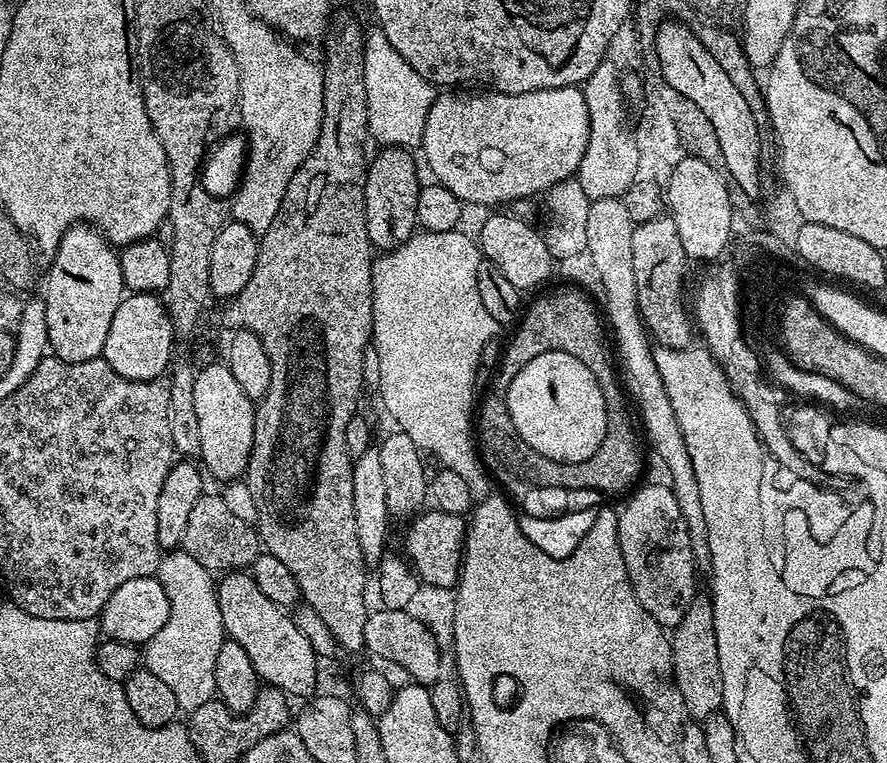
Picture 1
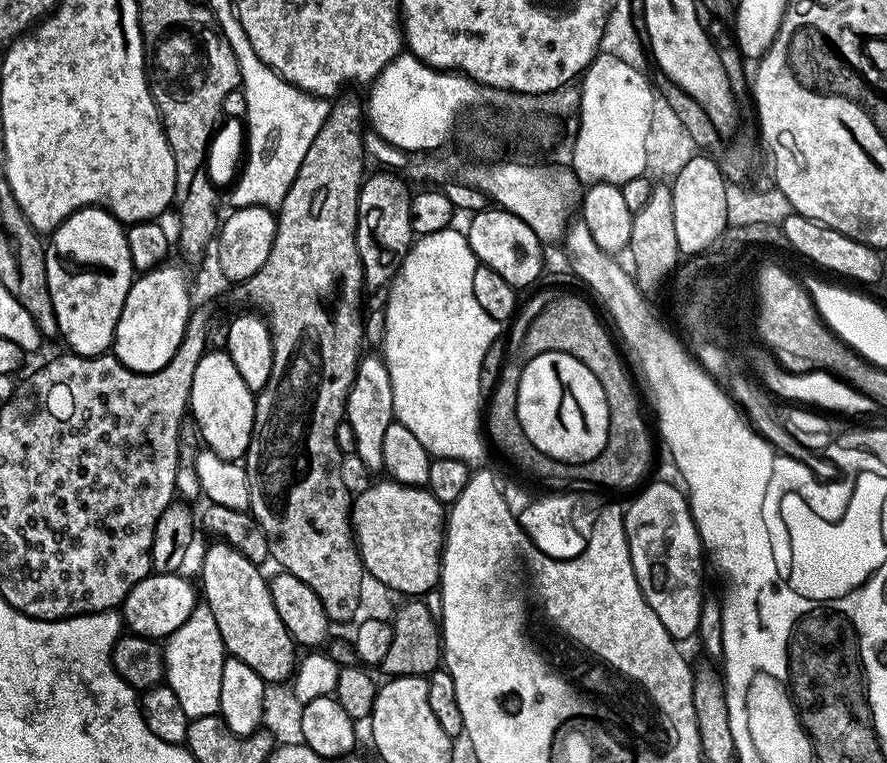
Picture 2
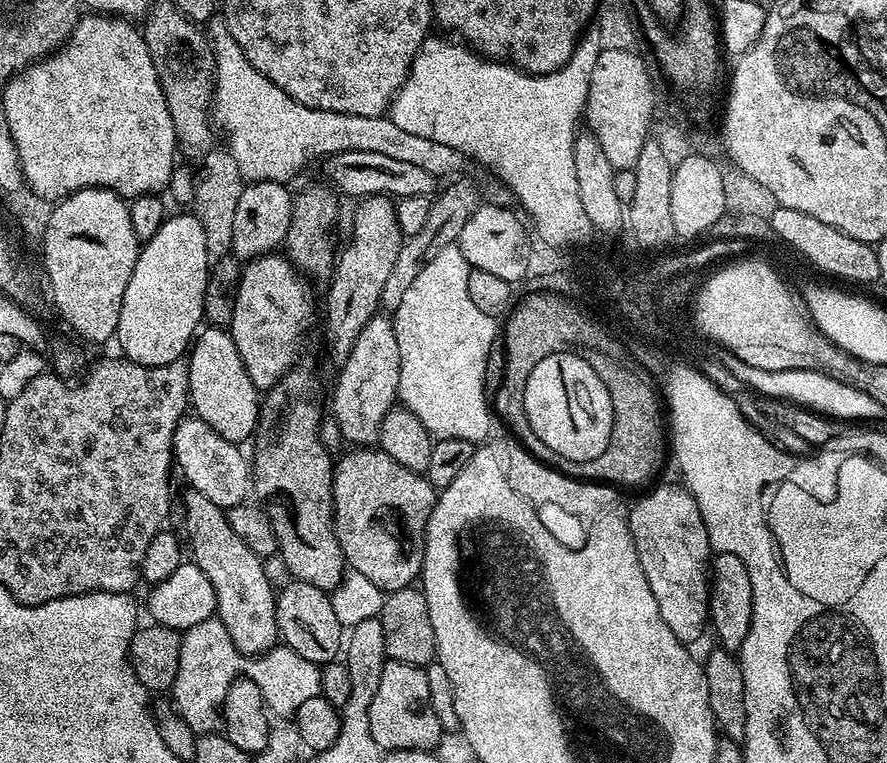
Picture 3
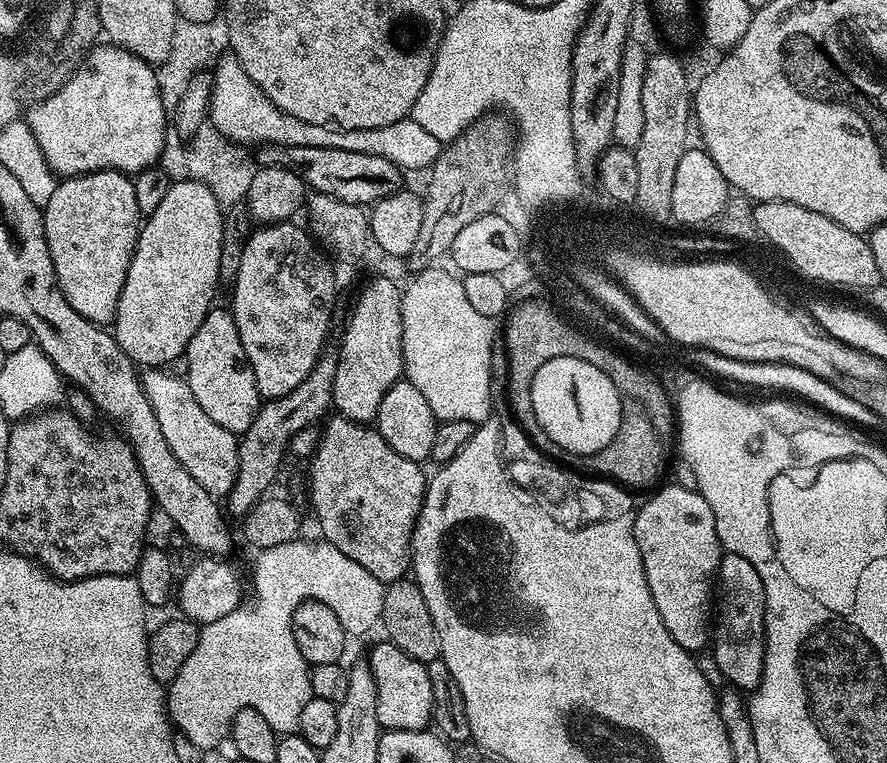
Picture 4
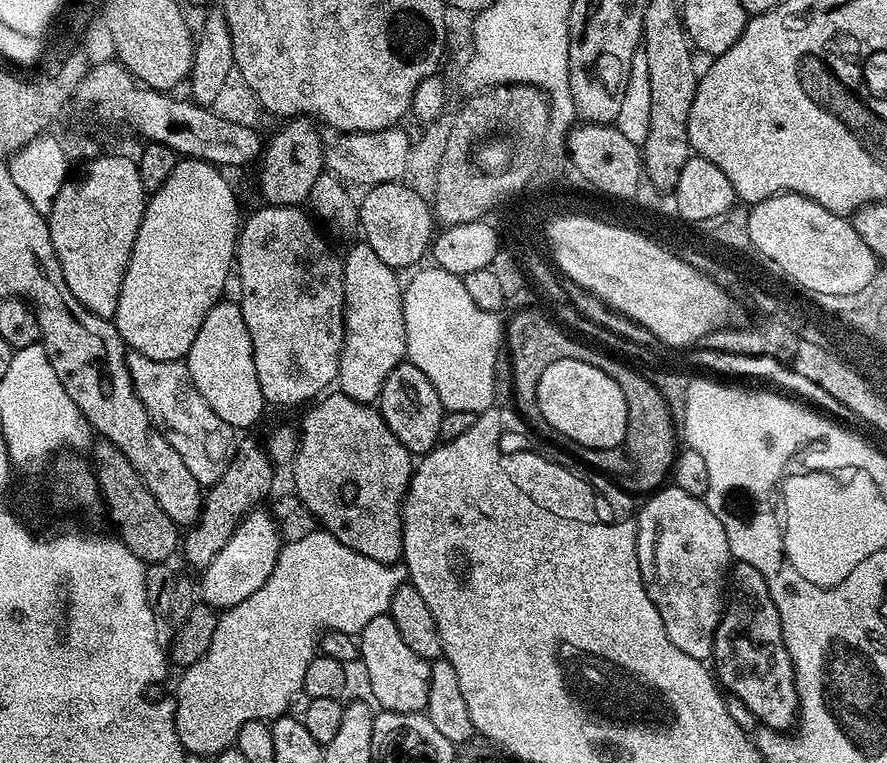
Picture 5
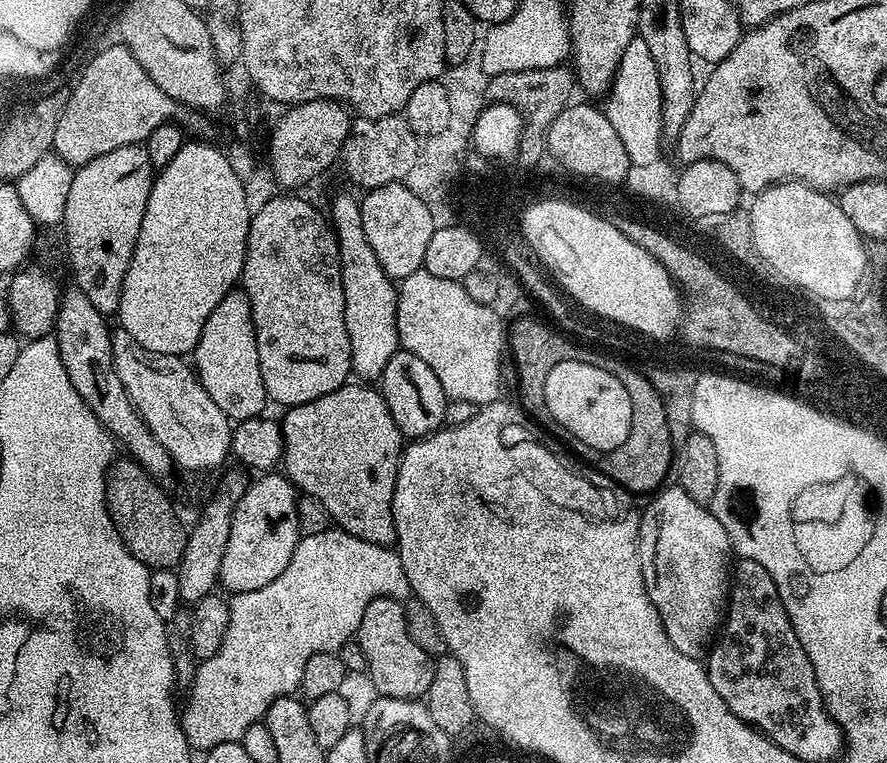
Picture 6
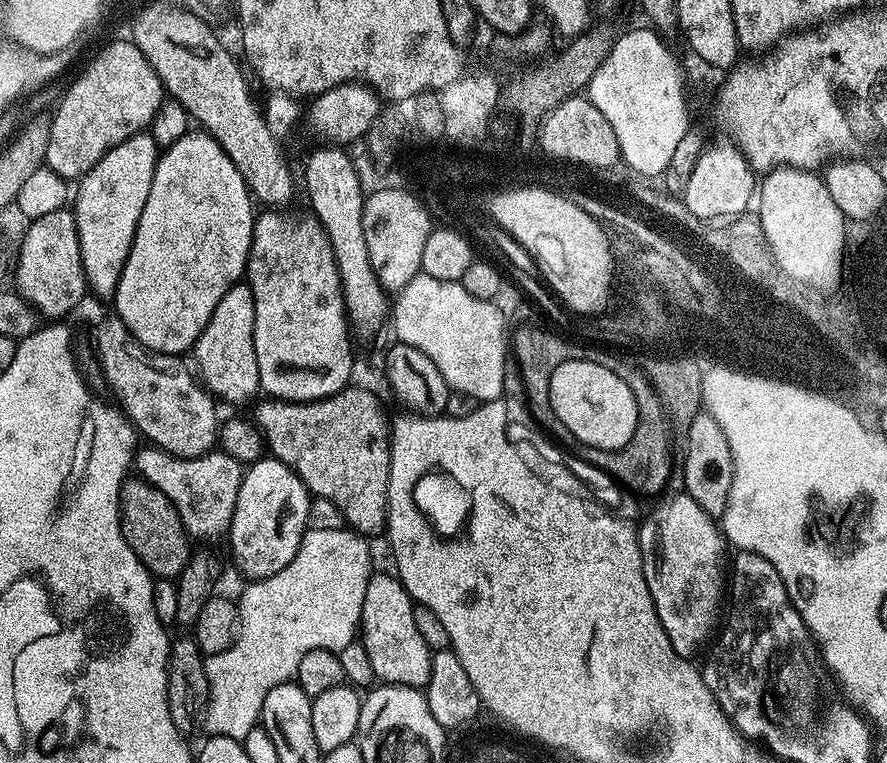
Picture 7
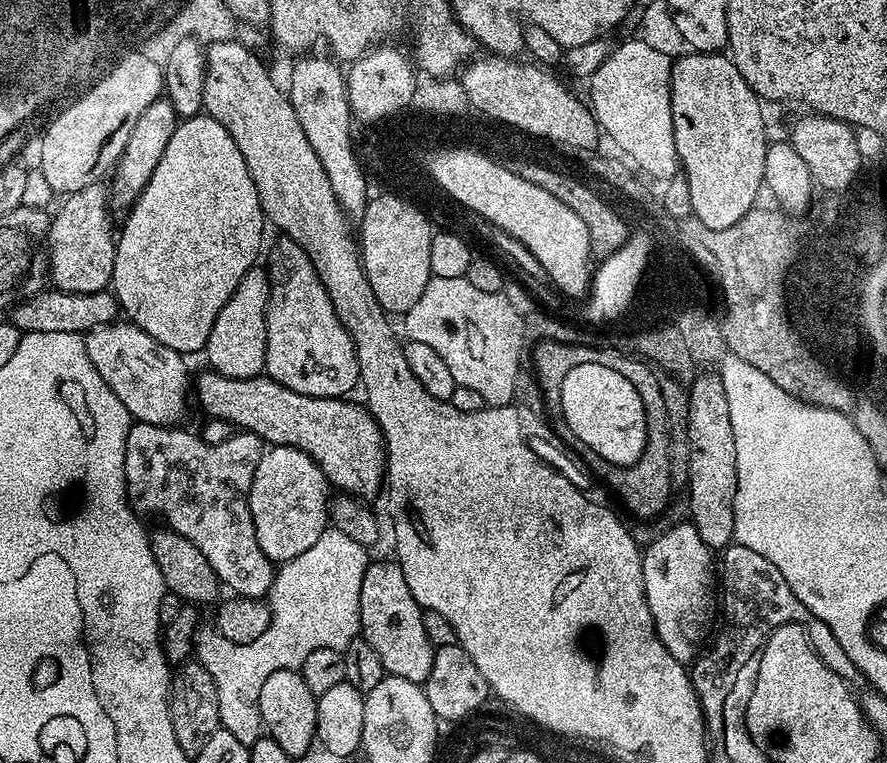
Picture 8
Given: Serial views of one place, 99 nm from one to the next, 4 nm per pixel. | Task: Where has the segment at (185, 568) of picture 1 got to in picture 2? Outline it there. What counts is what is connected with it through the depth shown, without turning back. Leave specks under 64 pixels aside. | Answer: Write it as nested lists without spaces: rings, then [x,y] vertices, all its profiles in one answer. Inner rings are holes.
[[[197,603],[196,608],[170,634],[162,644],[164,649],[164,680],[168,688],[174,690],[182,710],[186,710],[189,720],[203,716],[215,716],[220,710],[222,694],[222,666],[226,659],[222,634],[218,634],[218,622],[210,614],[207,604]]]

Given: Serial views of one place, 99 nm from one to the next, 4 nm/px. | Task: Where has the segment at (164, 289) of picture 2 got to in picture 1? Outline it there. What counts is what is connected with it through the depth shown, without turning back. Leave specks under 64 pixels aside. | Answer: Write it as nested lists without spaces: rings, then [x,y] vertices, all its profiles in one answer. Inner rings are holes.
[[[151,292],[125,295],[110,321],[102,359],[122,378],[131,380],[159,380],[169,371],[174,360],[172,324],[165,301],[159,295]]]

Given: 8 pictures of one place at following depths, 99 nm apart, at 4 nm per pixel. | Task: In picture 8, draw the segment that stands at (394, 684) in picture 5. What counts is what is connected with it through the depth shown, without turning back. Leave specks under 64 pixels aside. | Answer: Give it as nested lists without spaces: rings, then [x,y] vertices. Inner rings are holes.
[[[373,559],[362,578],[360,630],[378,654],[387,675],[423,686],[426,678],[430,678],[434,645],[426,638],[426,626],[422,626],[424,609],[410,594],[399,564],[388,560]]]

